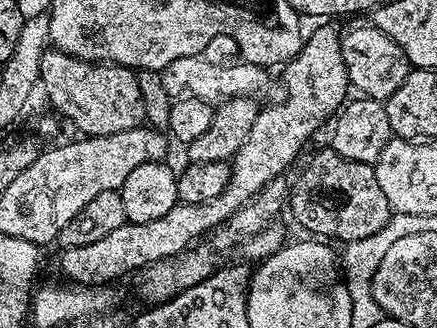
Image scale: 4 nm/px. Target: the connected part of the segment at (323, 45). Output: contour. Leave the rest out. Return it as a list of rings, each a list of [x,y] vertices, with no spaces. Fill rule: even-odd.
[[[323,23],[320,29],[315,29],[306,34],[301,51],[289,64],[282,66],[283,81],[287,84],[287,98],[284,101],[275,101],[272,105],[264,104],[260,108],[257,119],[253,119],[253,131],[244,145],[236,151],[229,164],[231,167],[231,178],[225,187],[225,191],[217,199],[209,199],[204,205],[175,205],[169,215],[161,215],[161,219],[153,219],[153,223],[128,223],[117,227],[117,231],[109,231],[97,243],[89,243],[85,247],[69,247],[60,252],[59,269],[64,273],[68,282],[76,285],[90,285],[92,287],[107,287],[118,279],[122,273],[134,274],[142,271],[154,261],[164,261],[167,257],[174,257],[176,253],[183,252],[184,248],[190,246],[202,233],[210,229],[226,226],[227,220],[237,212],[242,205],[247,205],[258,195],[273,179],[284,176],[287,168],[295,161],[295,156],[303,149],[303,144],[322,127],[334,118],[335,114],[343,108],[349,97],[349,82],[345,63],[341,55],[340,30],[335,30],[331,23]]]

